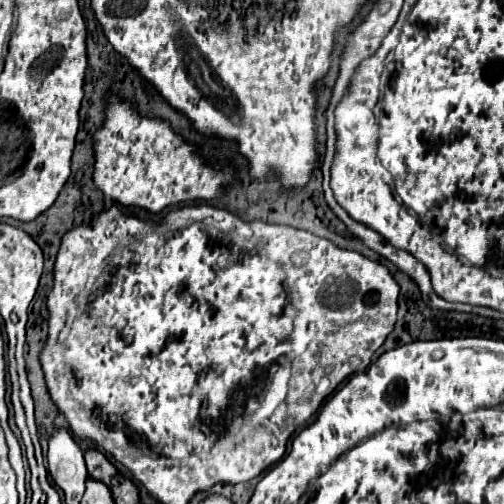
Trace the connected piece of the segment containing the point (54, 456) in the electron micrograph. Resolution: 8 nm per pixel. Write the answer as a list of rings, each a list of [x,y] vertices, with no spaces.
[[[57,430],[49,438],[47,468],[65,496],[81,496],[81,492],[85,492],[87,468],[83,452],[67,430]]]

